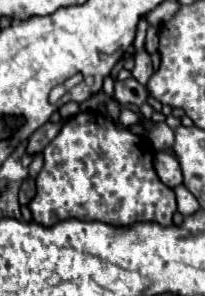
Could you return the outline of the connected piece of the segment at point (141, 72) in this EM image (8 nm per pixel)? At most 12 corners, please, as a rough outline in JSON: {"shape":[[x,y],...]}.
{"shape":[[146,18],[140,20],[134,48],[132,76],[148,84],[152,60],[144,48]]}

